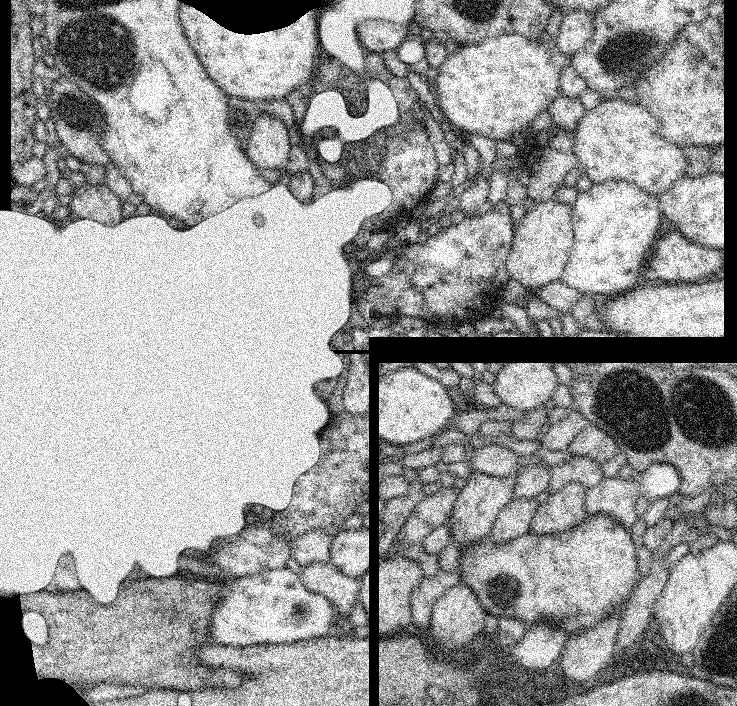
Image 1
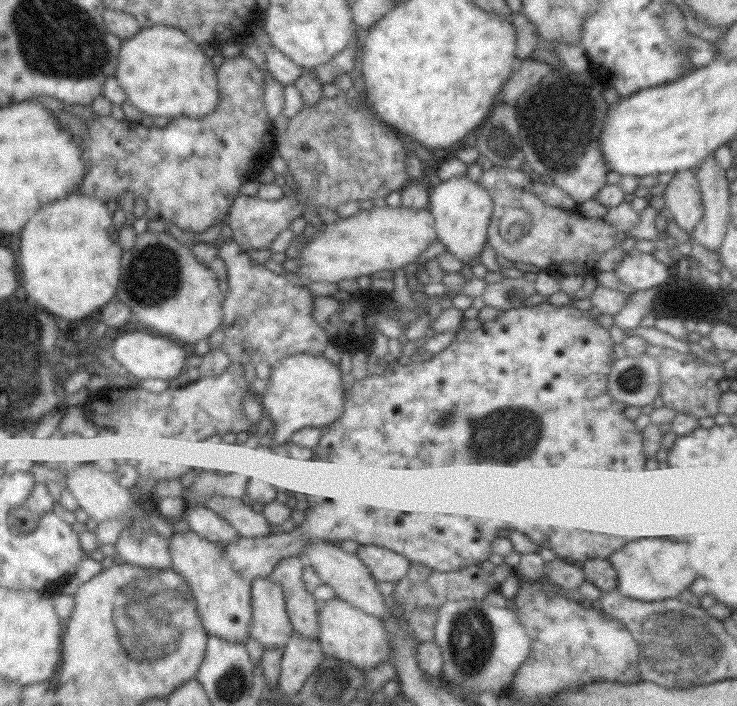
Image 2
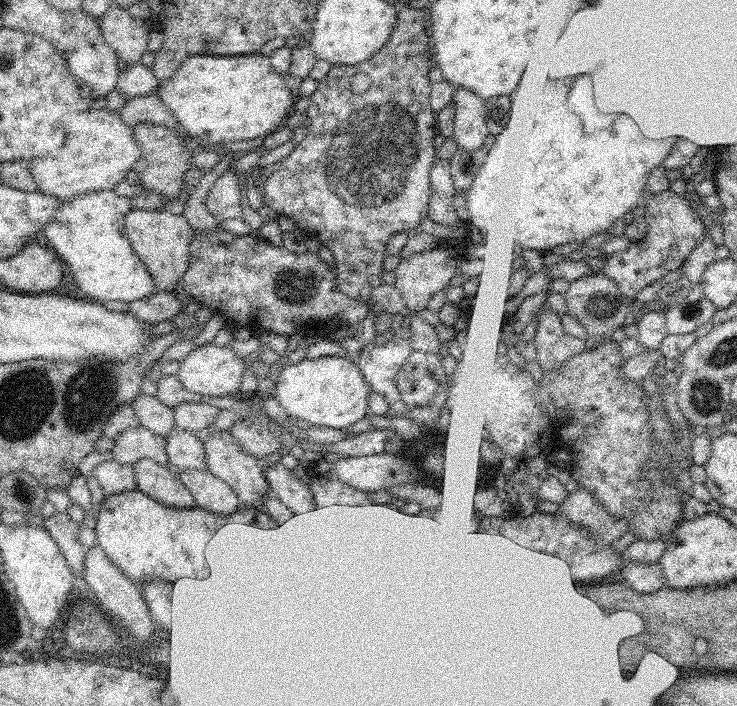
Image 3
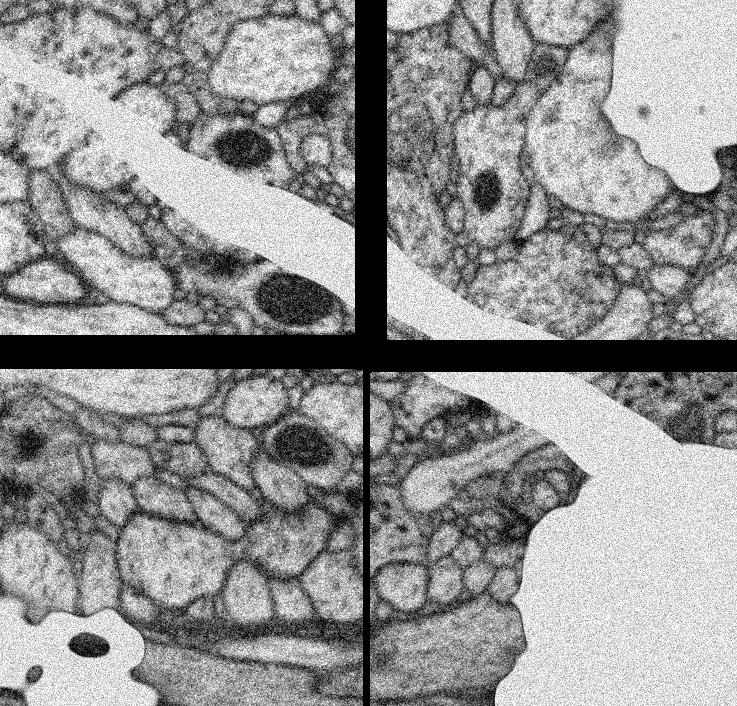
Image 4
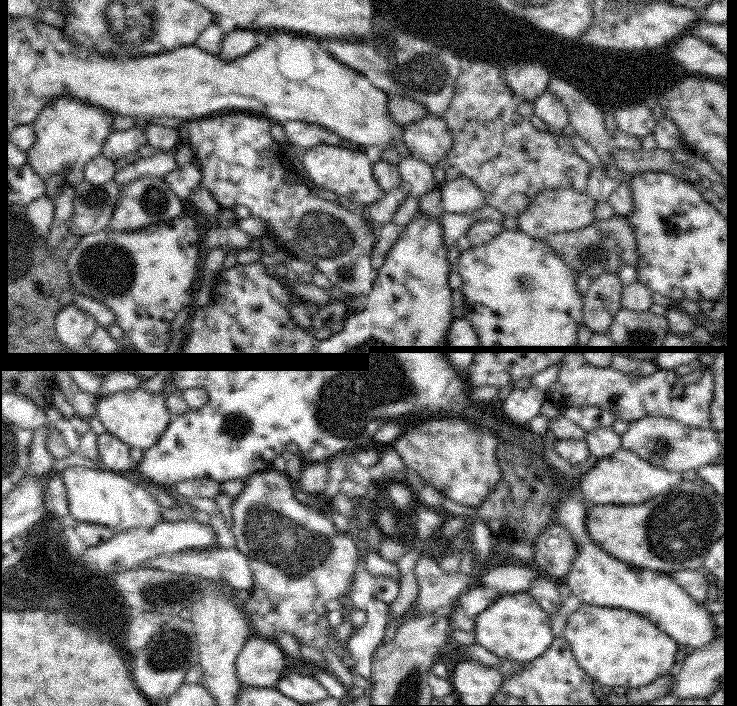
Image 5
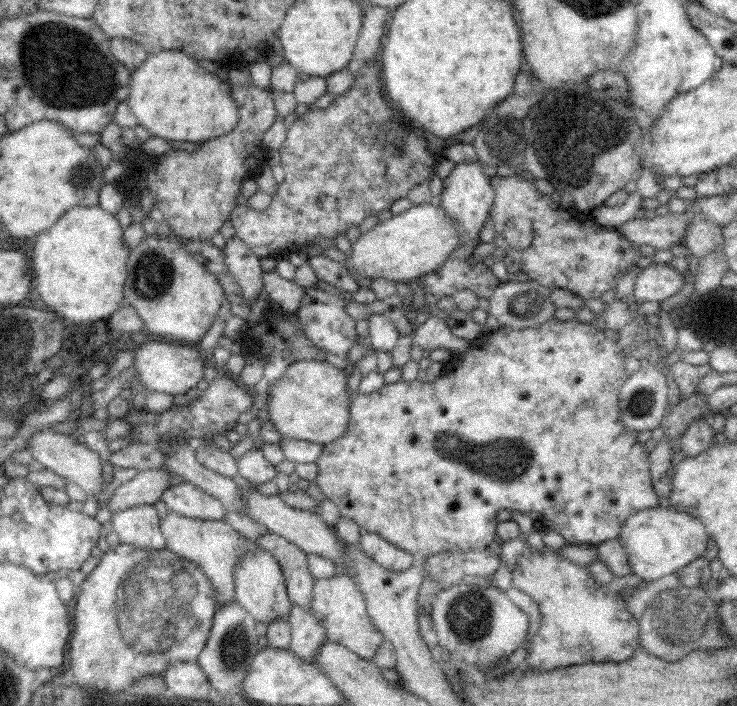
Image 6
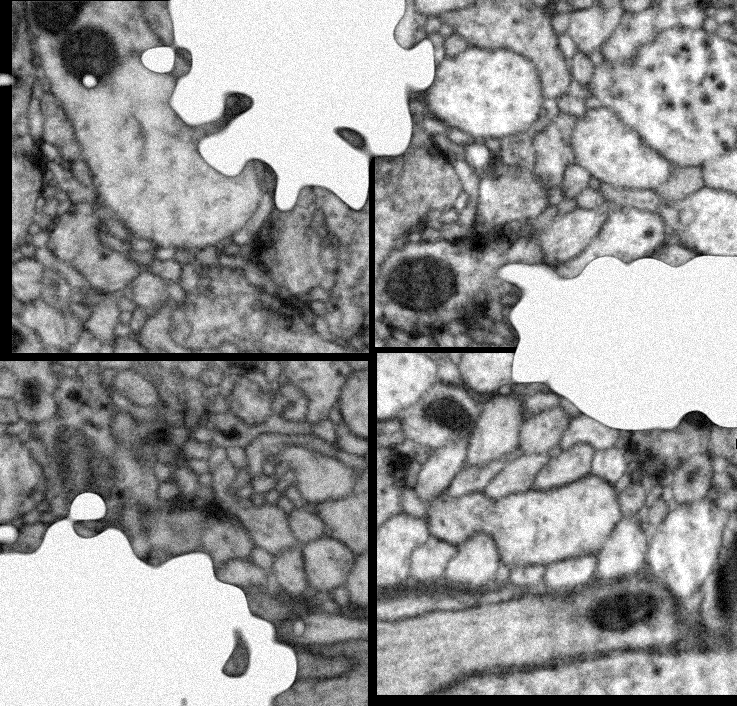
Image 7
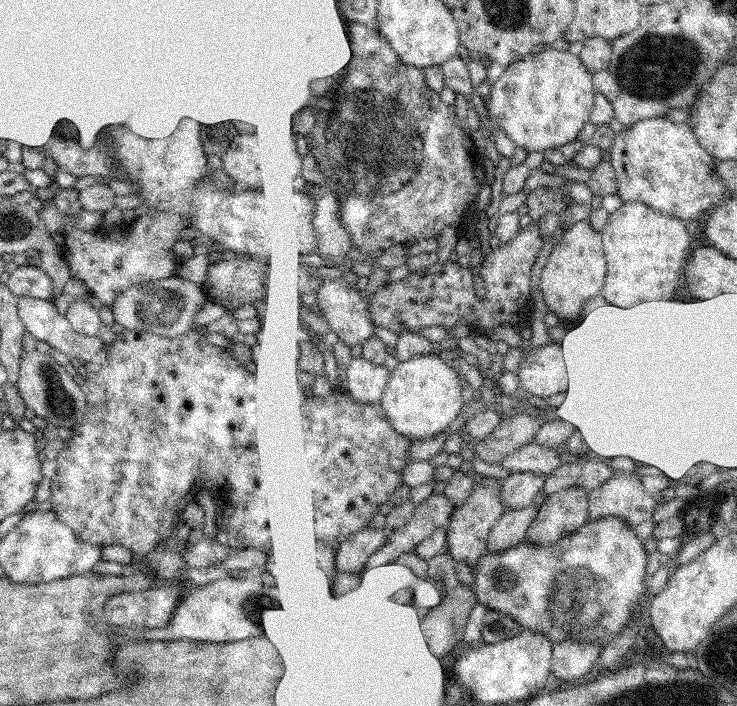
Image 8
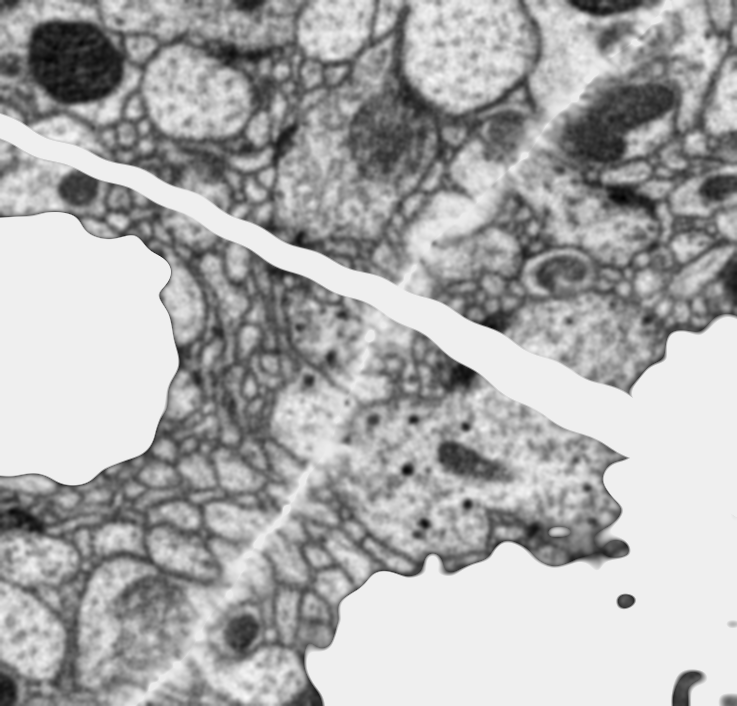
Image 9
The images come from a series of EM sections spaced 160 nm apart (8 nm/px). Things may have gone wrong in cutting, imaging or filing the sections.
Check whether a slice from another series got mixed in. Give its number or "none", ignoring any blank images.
5

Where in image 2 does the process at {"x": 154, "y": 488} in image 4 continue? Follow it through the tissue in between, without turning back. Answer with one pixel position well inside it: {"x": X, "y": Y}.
{"x": 520, "y": 396}

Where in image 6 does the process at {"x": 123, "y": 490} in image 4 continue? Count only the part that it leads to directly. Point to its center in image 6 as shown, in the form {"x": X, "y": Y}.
{"x": 138, "y": 527}

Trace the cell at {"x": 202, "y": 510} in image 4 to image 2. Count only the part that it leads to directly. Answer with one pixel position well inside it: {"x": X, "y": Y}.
{"x": 269, "y": 627}

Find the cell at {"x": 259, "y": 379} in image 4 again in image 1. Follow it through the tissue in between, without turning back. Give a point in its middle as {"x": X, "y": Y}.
{"x": 524, "y": 384}

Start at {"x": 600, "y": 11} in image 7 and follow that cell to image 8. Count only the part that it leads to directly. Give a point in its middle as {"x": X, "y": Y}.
{"x": 596, "y": 54}

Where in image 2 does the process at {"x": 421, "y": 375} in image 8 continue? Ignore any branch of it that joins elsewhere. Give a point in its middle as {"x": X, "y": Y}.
{"x": 304, "y": 391}

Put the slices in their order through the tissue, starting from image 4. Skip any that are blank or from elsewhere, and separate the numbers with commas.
4, 7, 3, 1, 8, 9, 6, 2

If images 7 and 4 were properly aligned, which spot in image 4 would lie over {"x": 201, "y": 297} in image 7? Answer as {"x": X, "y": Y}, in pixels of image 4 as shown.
{"x": 574, "y": 266}

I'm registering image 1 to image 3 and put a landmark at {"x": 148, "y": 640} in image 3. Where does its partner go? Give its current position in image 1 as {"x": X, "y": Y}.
{"x": 579, "y": 653}

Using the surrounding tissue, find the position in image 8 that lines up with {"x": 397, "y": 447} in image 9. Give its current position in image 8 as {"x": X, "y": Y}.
{"x": 356, "y": 437}

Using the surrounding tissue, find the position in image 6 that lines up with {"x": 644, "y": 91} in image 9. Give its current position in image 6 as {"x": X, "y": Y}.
{"x": 633, "y": 111}

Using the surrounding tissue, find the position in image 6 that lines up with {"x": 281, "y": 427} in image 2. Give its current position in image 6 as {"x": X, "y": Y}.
{"x": 280, "y": 440}

